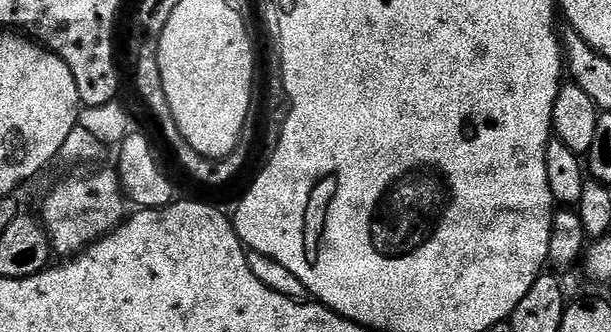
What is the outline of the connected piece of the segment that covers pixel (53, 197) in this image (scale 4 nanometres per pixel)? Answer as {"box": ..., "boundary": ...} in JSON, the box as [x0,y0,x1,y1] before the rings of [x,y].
{"box":[39,167,127,258],"boundary":[[[101,167],[90,168],[90,173],[73,171],[70,177],[51,186],[41,201],[39,220],[47,231],[52,252],[61,256],[58,258],[76,257],[78,253],[113,232],[127,216],[127,198],[125,190],[121,188],[121,178],[118,177],[116,168],[97,168]]]}

